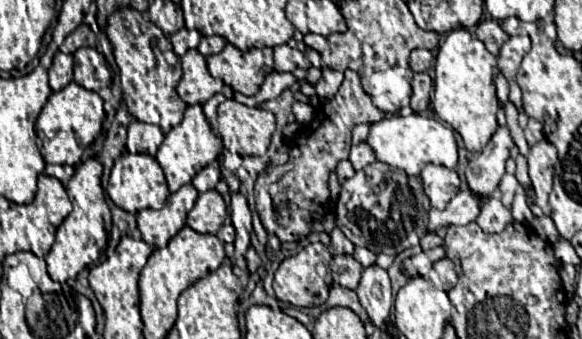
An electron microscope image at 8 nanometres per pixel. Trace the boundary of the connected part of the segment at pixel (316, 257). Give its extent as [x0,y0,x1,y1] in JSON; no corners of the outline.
[273,243,331,307]

